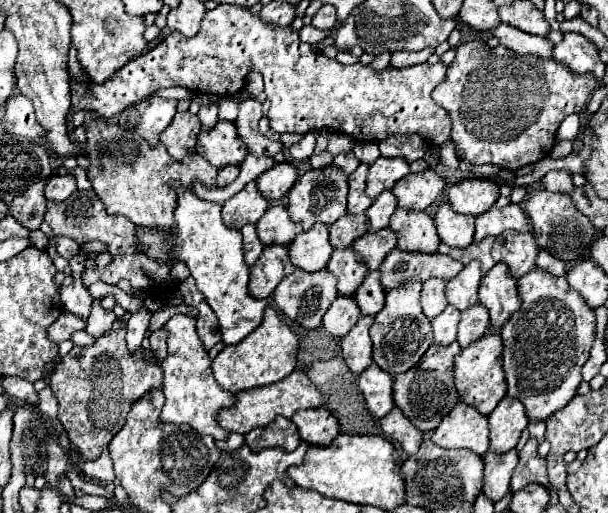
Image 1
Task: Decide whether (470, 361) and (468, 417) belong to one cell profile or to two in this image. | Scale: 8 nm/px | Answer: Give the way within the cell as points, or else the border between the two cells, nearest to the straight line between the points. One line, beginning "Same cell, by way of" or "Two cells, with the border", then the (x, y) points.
Two cells, with the border (460, 401), (469, 404), (471, 407), (476, 408), (476, 410), (478, 410), (480, 414), (483, 414), (484, 416), (488, 417)

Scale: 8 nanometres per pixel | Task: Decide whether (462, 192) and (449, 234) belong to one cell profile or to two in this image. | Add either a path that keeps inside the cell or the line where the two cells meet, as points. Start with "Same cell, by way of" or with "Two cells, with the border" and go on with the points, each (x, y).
Two cells, with the border (446, 200), (450, 201), (452, 208), (456, 212), (459, 212), (460, 214), (474, 215), (476, 217)

